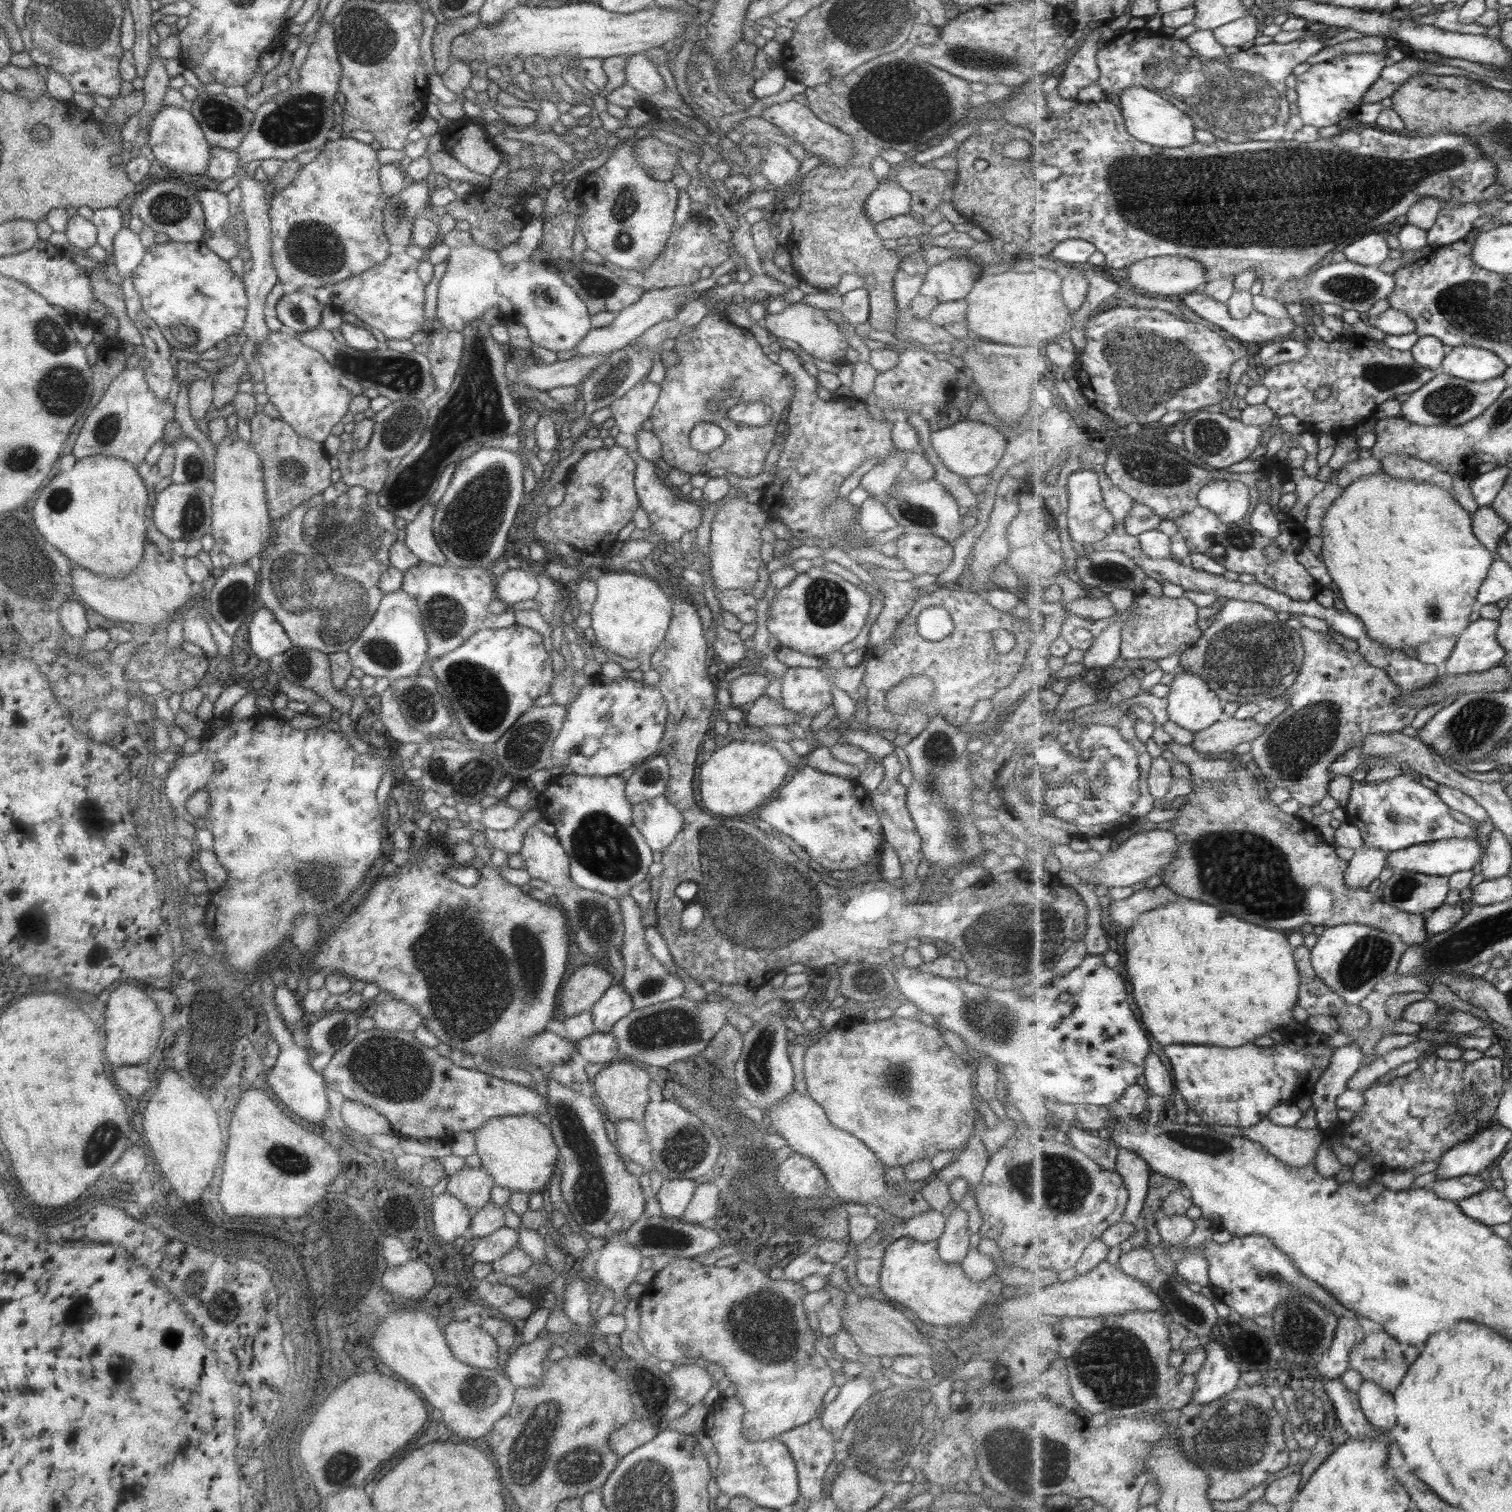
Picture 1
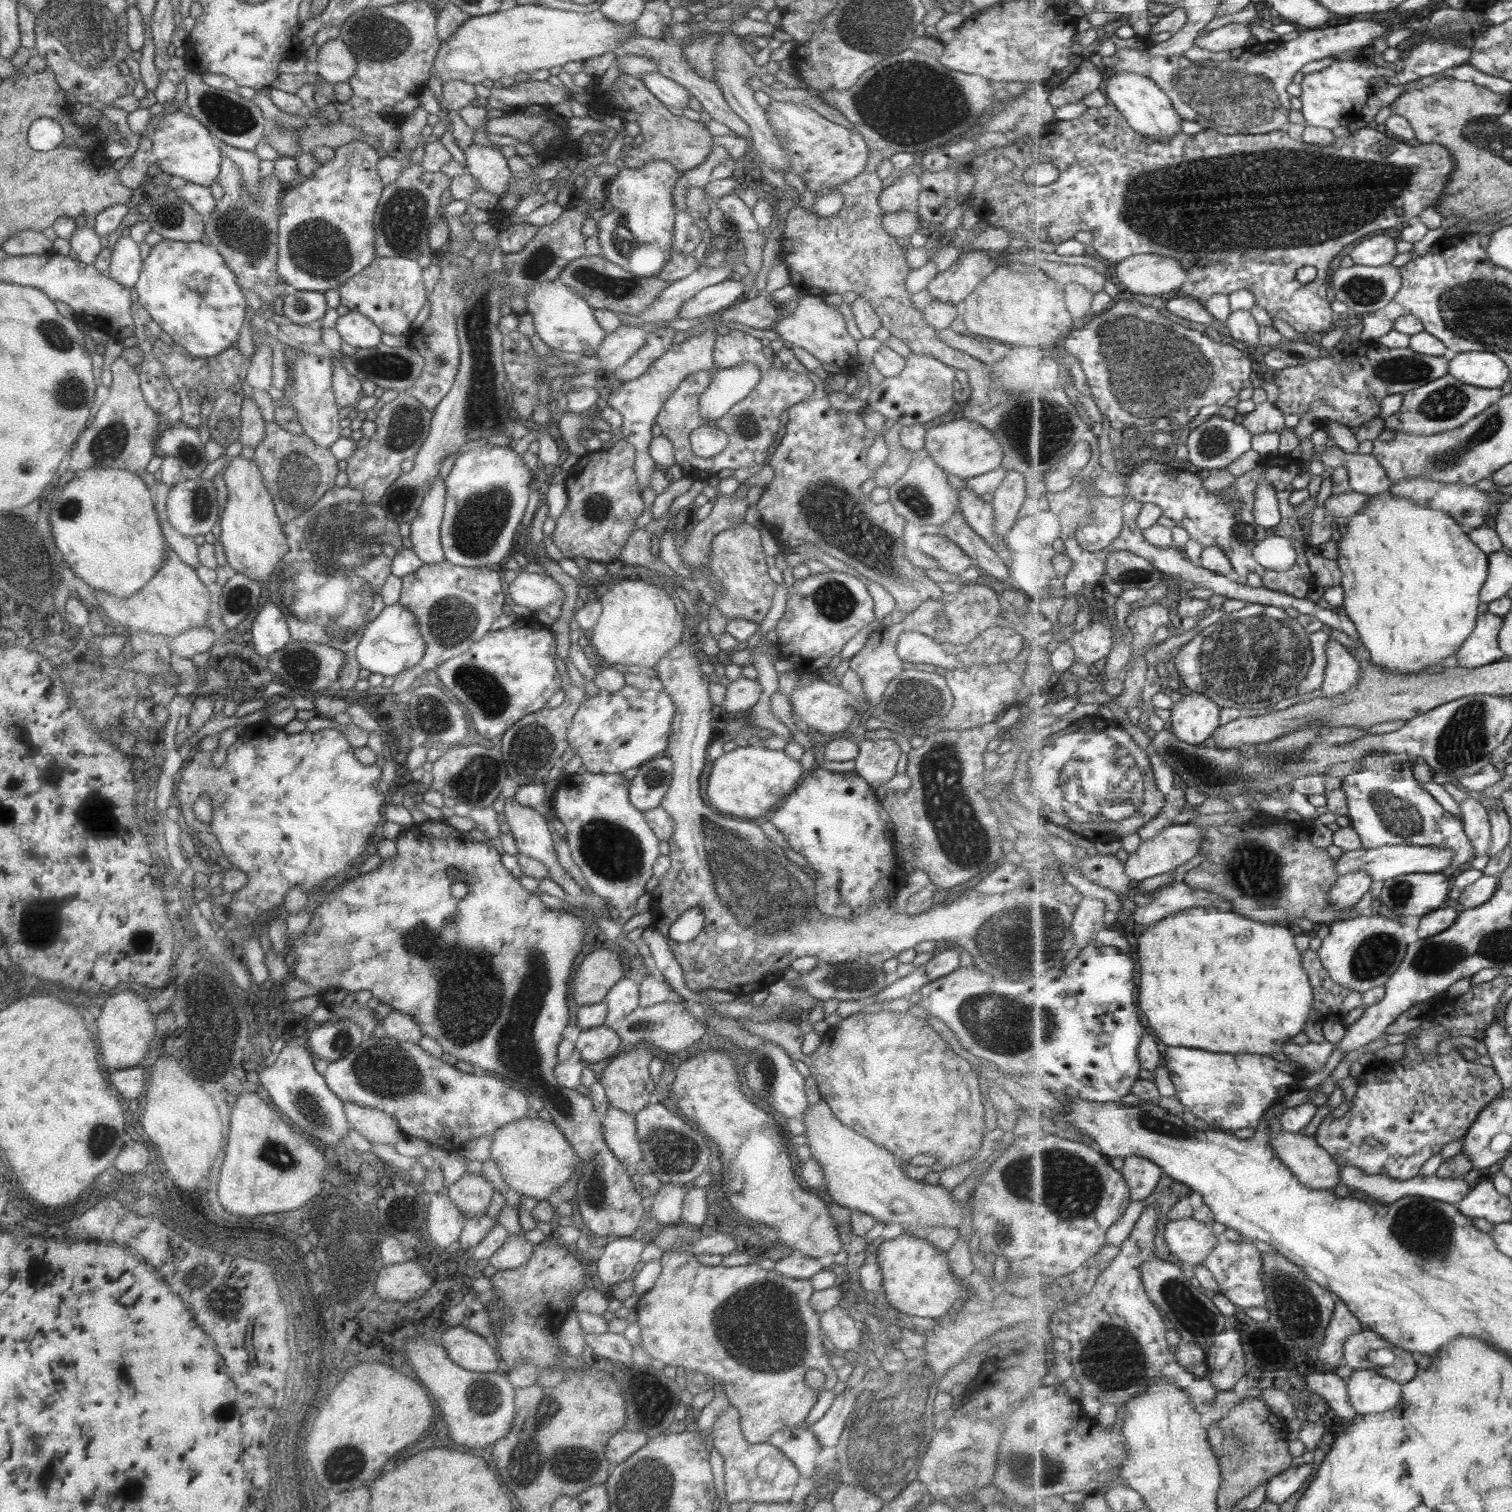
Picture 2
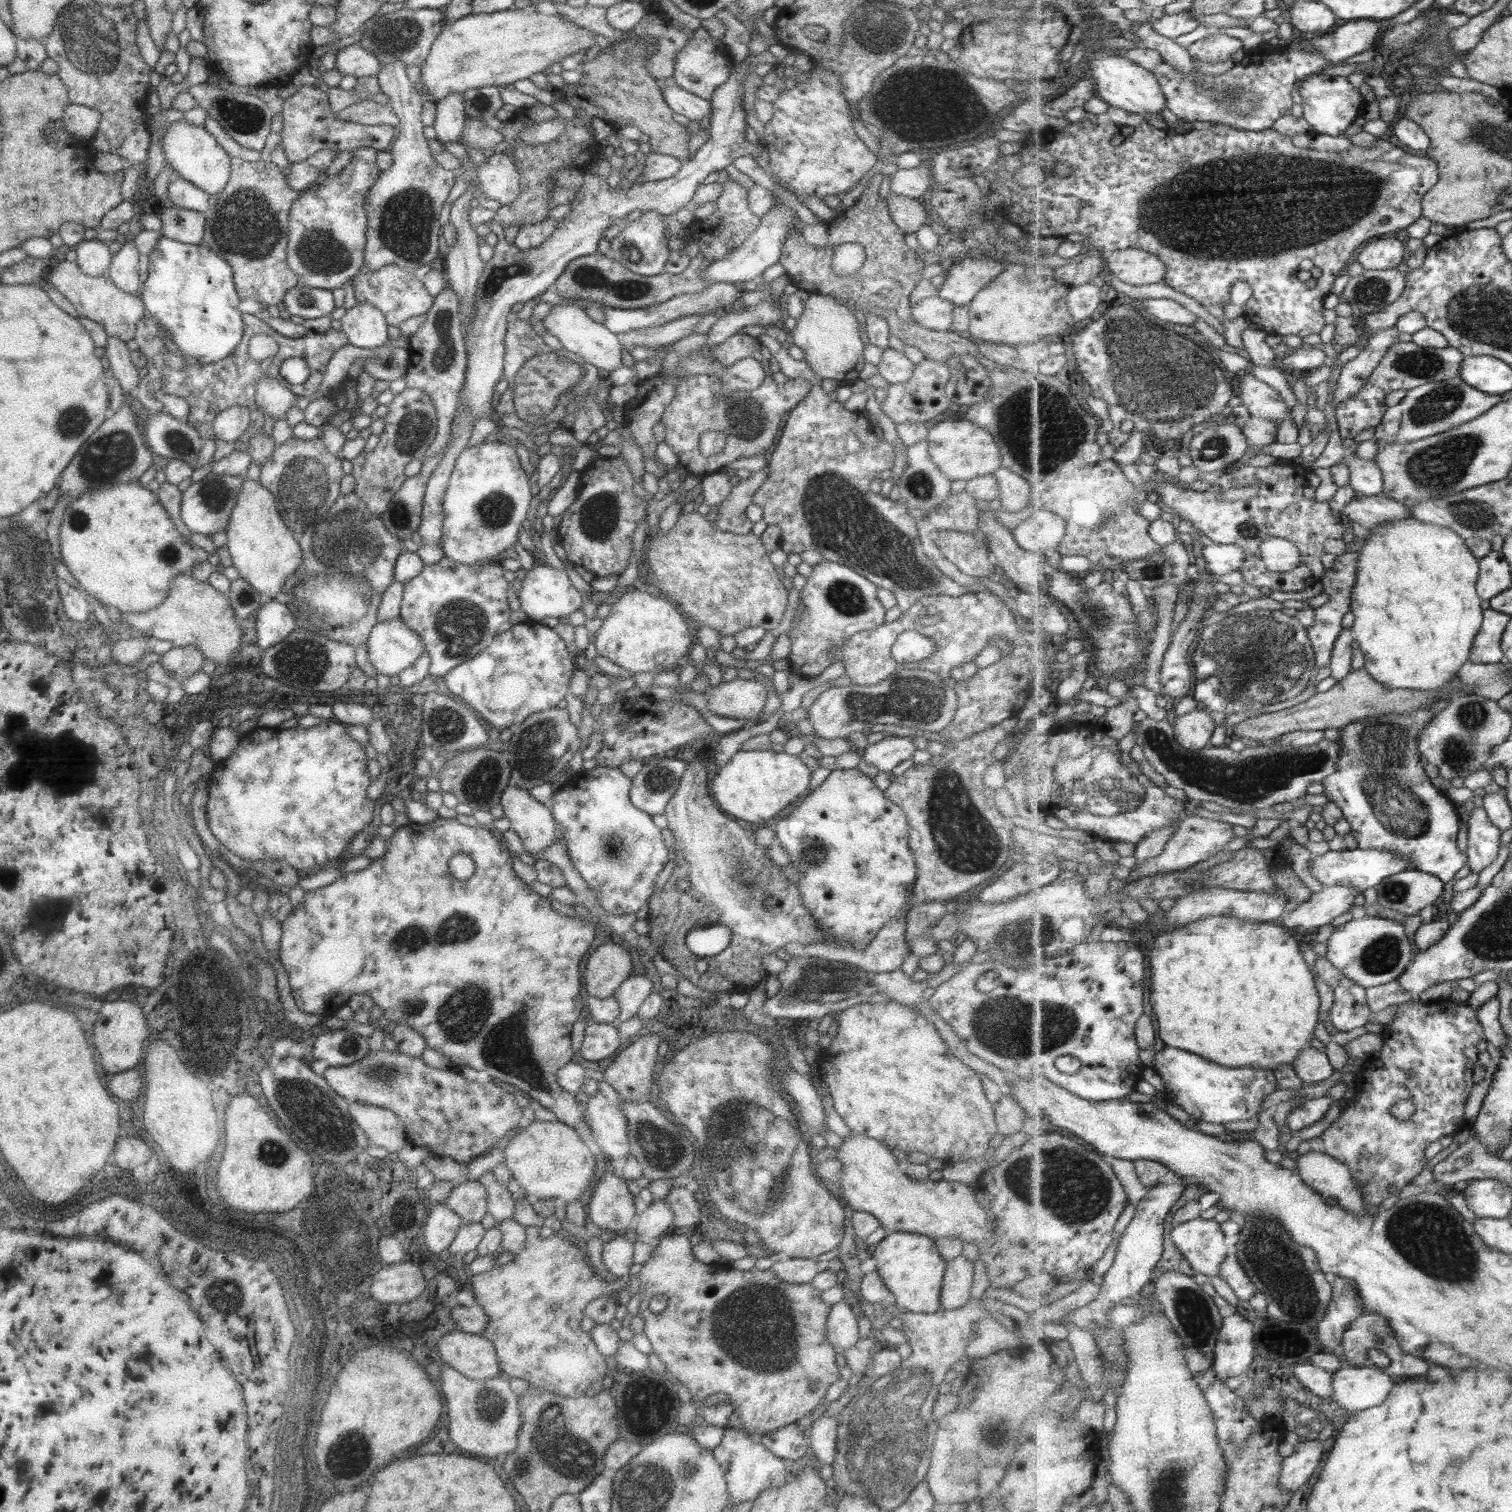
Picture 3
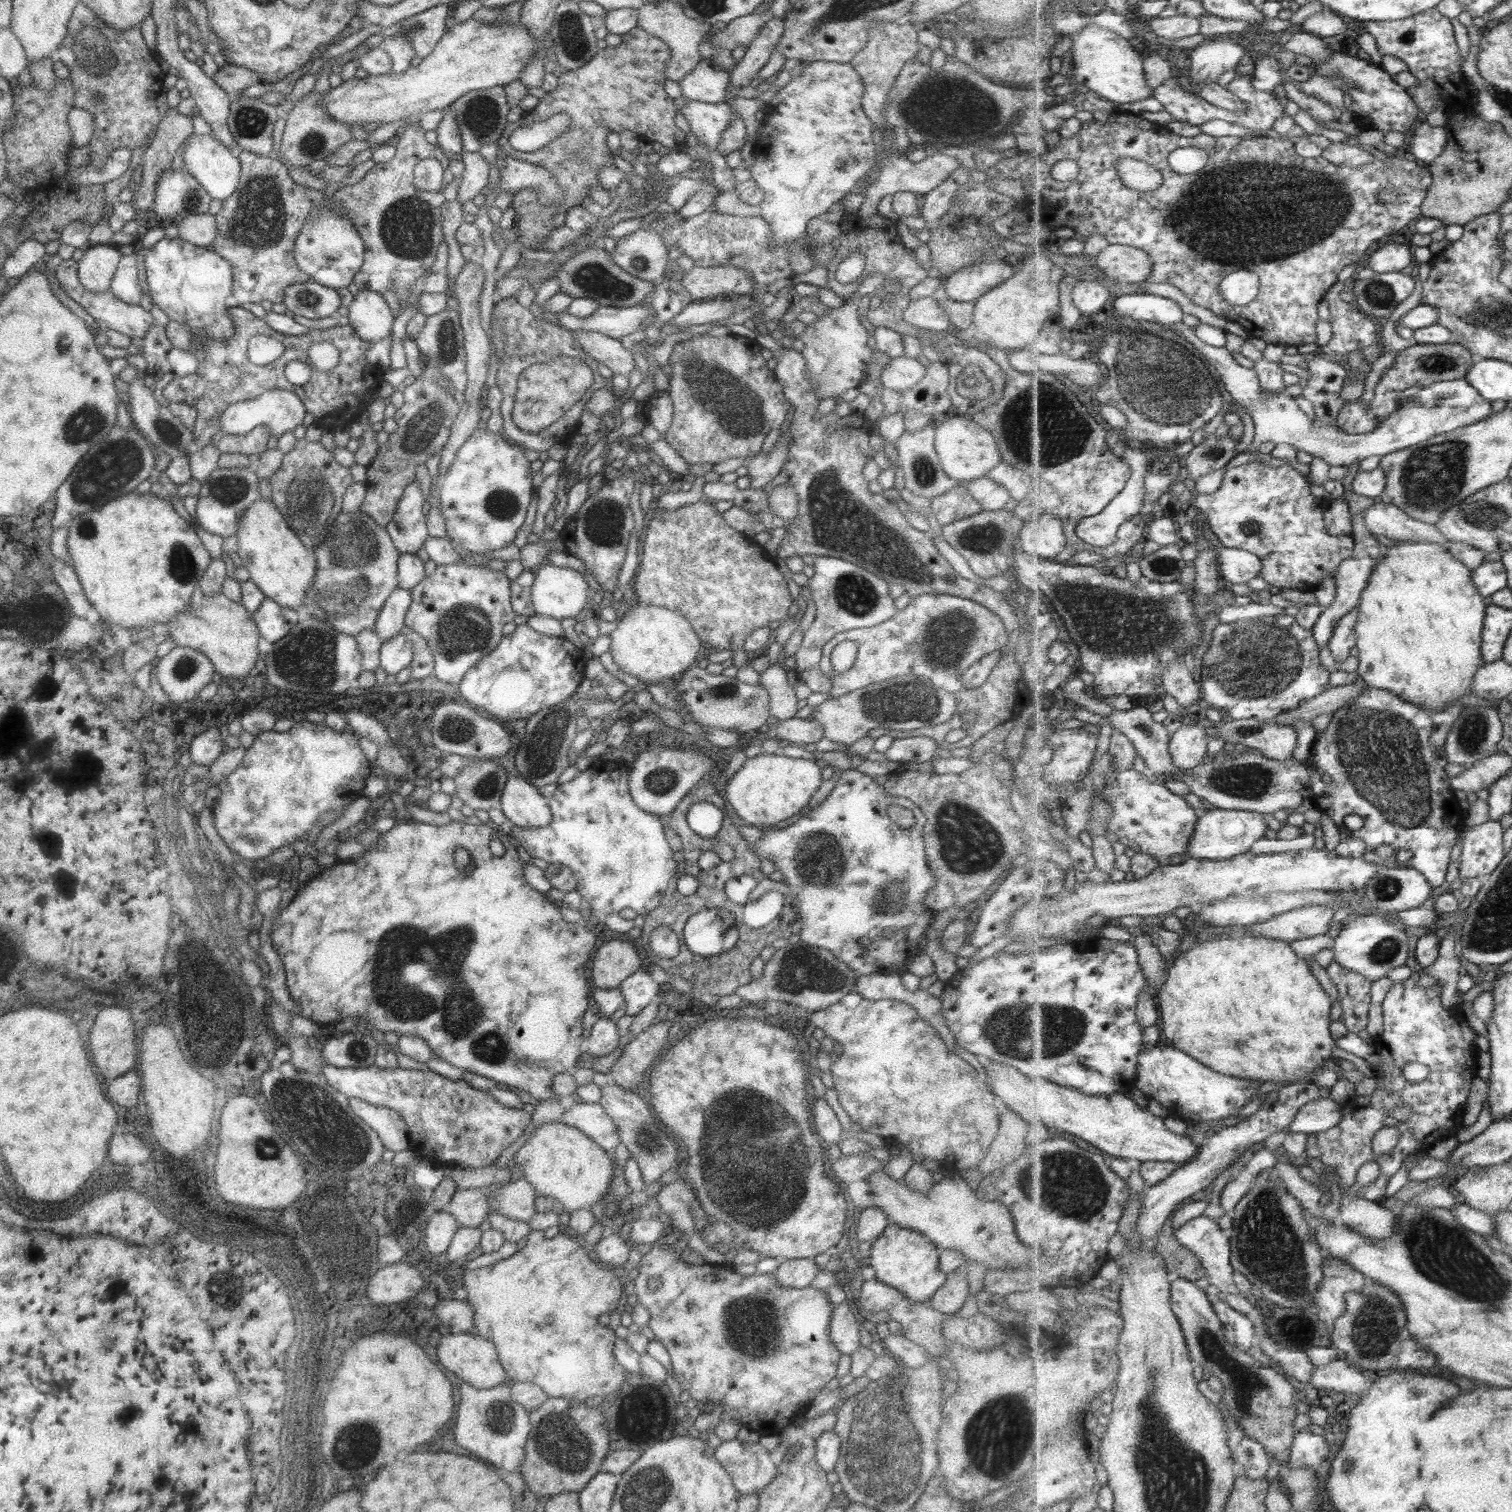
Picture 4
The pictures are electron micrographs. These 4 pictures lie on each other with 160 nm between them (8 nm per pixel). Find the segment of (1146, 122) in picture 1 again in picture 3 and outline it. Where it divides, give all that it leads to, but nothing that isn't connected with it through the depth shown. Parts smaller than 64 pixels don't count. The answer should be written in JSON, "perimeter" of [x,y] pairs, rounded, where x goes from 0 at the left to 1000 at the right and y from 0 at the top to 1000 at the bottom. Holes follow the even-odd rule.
{"perimeter":[[[738,33],[724,34],[721,40],[719,50],[724,53],[726,64],[734,71],[741,71],[749,75],[755,75],[757,79],[761,77],[768,77],[768,73],[772,71],[772,65],[771,65],[765,49],[745,36],[739,37]]]}

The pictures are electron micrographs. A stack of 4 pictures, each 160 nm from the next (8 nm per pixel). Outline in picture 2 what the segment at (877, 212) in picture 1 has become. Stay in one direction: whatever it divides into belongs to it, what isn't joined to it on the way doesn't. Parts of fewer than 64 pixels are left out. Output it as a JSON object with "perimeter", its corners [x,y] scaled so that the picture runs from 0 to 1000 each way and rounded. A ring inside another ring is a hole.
{"perimeter":[[[599,114],[593,118],[587,124],[583,124],[581,134],[583,141],[599,139],[606,142],[606,130],[608,126],[607,116],[605,114]]]}

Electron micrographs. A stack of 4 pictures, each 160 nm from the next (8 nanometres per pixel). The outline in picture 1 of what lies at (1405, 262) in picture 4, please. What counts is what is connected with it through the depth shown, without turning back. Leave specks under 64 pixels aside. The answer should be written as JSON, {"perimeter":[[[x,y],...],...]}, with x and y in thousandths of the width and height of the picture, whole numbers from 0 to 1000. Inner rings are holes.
{"perimeter":[[[906,154],[890,163],[888,167],[890,172],[901,176],[909,176],[919,171],[920,164],[917,156]]]}

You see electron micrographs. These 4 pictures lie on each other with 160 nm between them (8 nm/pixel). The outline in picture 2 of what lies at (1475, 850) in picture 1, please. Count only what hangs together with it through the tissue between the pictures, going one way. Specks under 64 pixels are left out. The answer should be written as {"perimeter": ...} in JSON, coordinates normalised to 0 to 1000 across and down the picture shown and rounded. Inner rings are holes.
{"perimeter":[[[913,560],[910,562],[903,560],[899,562],[889,563],[884,569],[884,576],[886,579],[902,575],[905,577],[909,582],[917,583],[928,578],[935,577],[954,577],[958,575],[963,567],[963,562],[954,560]]]}

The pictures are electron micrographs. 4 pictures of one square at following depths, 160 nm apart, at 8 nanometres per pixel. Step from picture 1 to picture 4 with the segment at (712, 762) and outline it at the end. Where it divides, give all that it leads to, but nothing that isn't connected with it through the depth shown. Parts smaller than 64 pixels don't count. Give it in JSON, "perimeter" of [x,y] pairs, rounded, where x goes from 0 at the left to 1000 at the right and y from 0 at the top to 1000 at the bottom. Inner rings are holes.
{"perimeter":[[[504,497],[501,500],[493,502],[490,509],[481,517],[478,524],[481,533],[485,534],[486,538],[495,546],[518,546],[534,535],[536,526],[543,517],[541,503]]]}

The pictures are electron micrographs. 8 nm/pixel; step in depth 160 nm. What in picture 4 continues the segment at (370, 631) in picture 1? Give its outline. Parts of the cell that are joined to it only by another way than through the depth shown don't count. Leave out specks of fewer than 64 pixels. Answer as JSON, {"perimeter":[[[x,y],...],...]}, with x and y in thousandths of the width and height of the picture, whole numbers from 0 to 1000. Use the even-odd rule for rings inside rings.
{"perimeter":[[[267,417],[260,422],[256,422],[252,425],[251,429],[251,439],[256,446],[263,446],[264,443],[268,442],[272,436],[272,427]]]}

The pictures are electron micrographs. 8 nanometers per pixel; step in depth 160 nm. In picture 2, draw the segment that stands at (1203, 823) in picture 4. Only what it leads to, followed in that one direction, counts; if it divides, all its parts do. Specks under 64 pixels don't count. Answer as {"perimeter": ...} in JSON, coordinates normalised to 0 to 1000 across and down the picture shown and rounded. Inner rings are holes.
{"perimeter":[[[784,544],[772,547],[770,550],[766,552],[764,554],[755,556],[751,563],[747,565],[746,568],[743,571],[747,581],[753,584],[755,582],[761,581],[761,579],[767,579],[767,578],[777,575],[781,571],[790,567],[792,565],[794,565],[794,561],[797,555],[795,550],[796,548]]]}

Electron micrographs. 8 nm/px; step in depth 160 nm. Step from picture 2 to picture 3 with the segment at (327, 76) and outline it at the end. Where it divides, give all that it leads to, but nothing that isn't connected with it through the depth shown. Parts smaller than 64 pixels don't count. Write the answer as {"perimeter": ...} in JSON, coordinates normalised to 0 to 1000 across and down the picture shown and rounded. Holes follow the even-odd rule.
{"perimeter":[[[232,30],[222,34],[222,43],[227,50],[235,50],[236,52],[248,50],[251,46],[251,40],[237,30]]]}

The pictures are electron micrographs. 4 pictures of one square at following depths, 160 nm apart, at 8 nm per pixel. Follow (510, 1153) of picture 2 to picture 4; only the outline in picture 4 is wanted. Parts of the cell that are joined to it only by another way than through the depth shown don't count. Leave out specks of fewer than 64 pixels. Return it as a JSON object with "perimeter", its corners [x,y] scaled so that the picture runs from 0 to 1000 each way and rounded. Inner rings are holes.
{"perimeter":[[[370,742],[357,743],[354,745],[349,754],[340,762],[340,770],[345,772],[347,780],[354,786],[355,790],[365,792],[368,797],[372,798],[375,802],[381,800],[390,800],[395,796],[404,785],[405,767],[394,755],[387,751],[384,747],[378,745],[374,745]]]}

